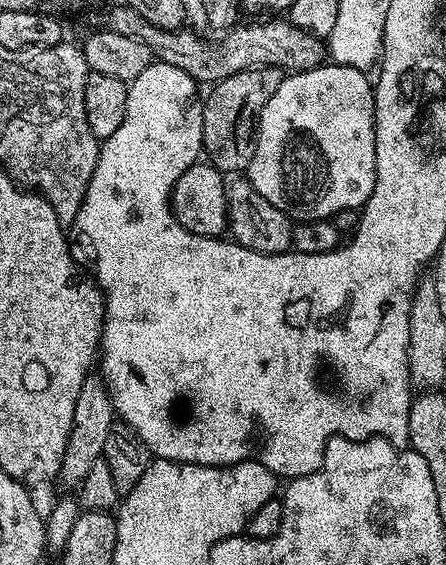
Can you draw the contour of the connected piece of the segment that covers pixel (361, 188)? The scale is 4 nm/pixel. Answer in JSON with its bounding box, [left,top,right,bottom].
[247,61,377,221]

